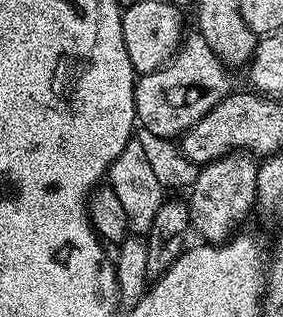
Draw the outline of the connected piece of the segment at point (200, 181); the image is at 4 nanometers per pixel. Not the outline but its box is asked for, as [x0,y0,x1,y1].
[189,151,258,243]

